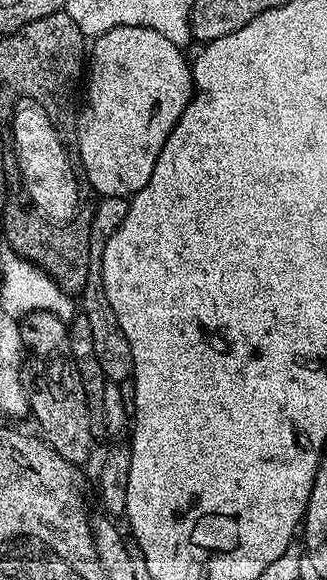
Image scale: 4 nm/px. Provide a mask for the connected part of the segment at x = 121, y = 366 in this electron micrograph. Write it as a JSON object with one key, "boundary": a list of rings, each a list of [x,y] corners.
{"boundary":[[[102,196],[96,201],[97,209],[91,212],[89,221],[89,273],[87,286],[80,293],[79,304],[83,307],[83,315],[91,322],[91,342],[93,343],[93,360],[101,367],[101,372],[109,382],[125,382],[133,375],[133,359],[131,346],[127,342],[127,334],[123,334],[123,326],[119,326],[119,318],[115,318],[115,310],[111,310],[111,302],[107,302],[107,294],[101,277],[101,255],[109,236],[127,218],[129,200],[124,196]]]}

